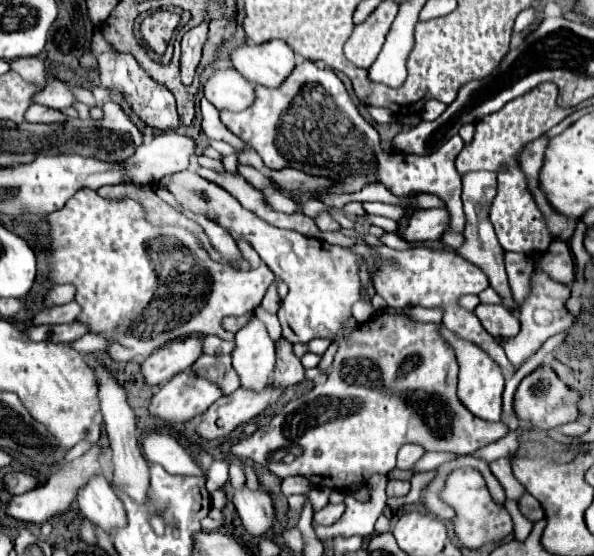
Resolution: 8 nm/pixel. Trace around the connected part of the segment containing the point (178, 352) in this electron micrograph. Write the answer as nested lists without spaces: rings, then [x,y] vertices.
[[[200,336],[176,338],[164,344],[142,362],[142,374],[146,384],[158,386],[170,380],[174,374],[190,368],[200,358],[200,354],[202,354]]]

